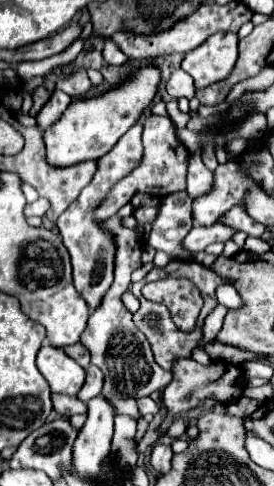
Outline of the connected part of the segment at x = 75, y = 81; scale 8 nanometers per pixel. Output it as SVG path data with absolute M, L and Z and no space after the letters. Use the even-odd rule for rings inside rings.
M84 67L76 69L70 77L56 81L56 89L68 93L68 95L74 97L74 99L76 99L76 97L82 97L82 95L90 89L90 85L92 85L92 83L90 83L90 79L88 79Z

